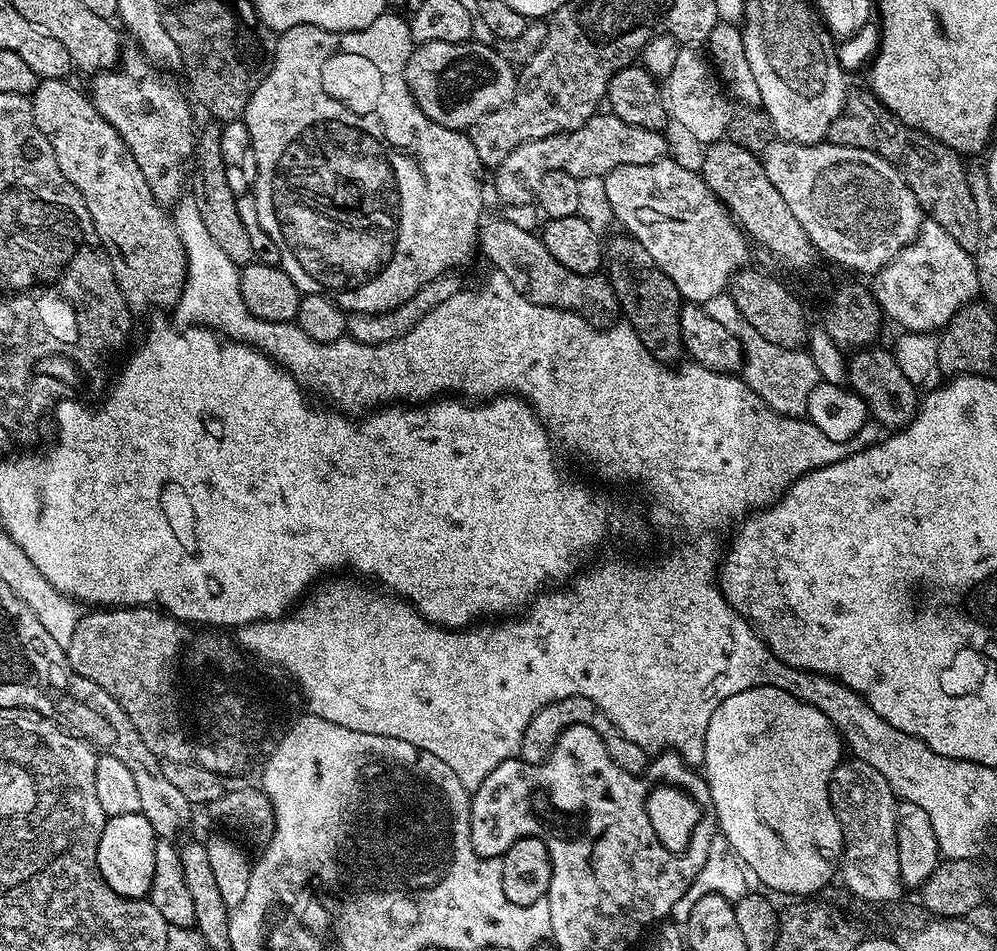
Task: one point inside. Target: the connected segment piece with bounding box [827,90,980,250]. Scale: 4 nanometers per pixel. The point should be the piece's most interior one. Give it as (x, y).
(939, 179)

